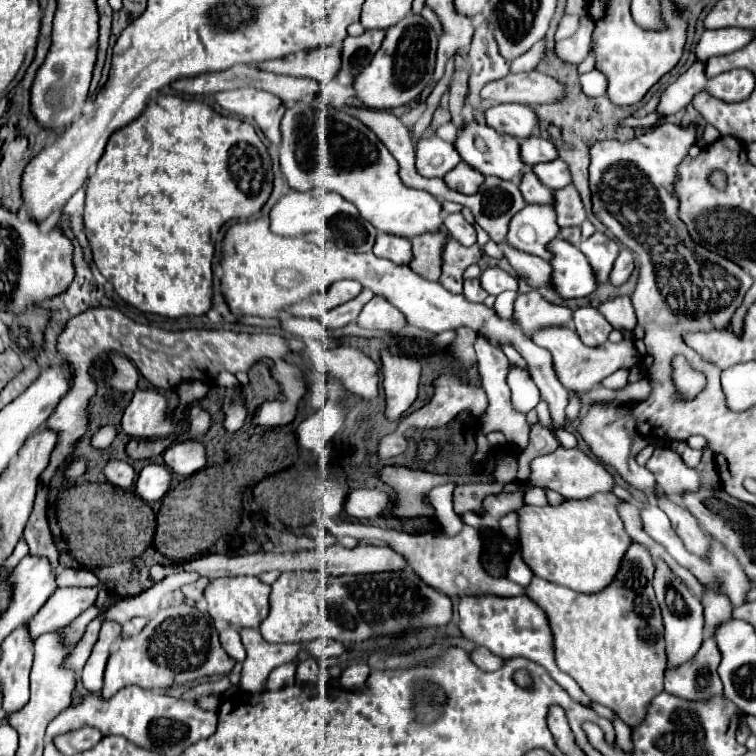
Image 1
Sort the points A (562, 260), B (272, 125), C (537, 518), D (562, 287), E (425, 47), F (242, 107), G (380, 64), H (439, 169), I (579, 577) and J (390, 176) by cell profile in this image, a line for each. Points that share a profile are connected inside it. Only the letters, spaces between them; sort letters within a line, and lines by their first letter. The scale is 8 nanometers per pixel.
A D
B F
C I
E G
H
J

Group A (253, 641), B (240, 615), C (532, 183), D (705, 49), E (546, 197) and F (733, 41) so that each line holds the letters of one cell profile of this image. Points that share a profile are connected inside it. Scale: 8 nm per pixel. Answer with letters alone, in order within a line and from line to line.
A
B
C E
D F

